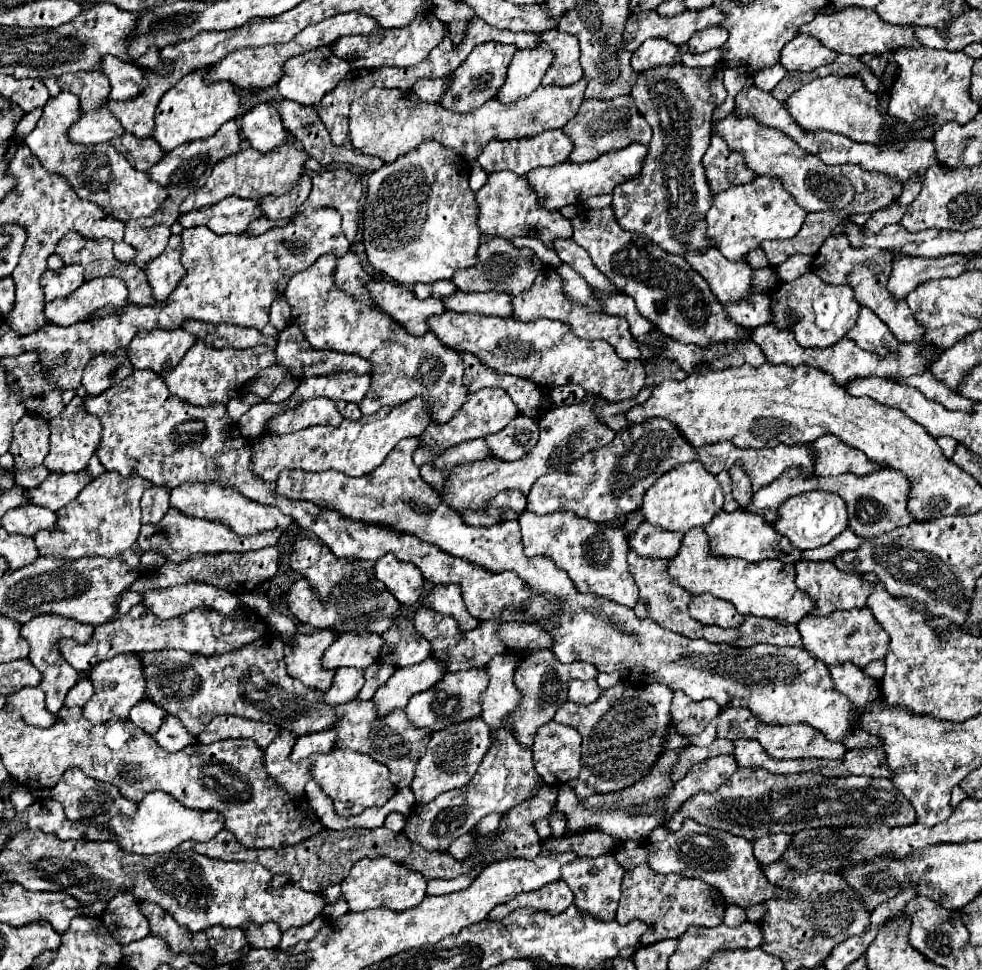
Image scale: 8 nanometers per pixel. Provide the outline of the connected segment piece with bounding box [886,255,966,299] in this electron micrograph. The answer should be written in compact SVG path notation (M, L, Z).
M944 255L936 259L900 257L892 261L892 273L886 287L894 299L904 299L910 291L930 279L958 277L964 271L966 269L960 261L960 255Z

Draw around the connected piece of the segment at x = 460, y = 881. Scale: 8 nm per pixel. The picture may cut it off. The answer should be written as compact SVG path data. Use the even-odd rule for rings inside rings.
M456 877L456 879L428 879L426 885L426 895L446 895L446 893L454 893L460 891L464 887L468 887L474 881L474 877Z

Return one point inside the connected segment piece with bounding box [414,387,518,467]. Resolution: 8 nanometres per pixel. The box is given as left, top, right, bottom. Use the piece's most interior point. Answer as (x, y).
(489, 410)

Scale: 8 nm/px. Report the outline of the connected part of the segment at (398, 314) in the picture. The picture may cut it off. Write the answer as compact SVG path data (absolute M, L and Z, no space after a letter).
M368 281L368 289L374 301L394 319L398 321L410 335L424 335L430 331L428 319L444 313L444 305L440 299L428 297L418 299L410 289L390 281Z

